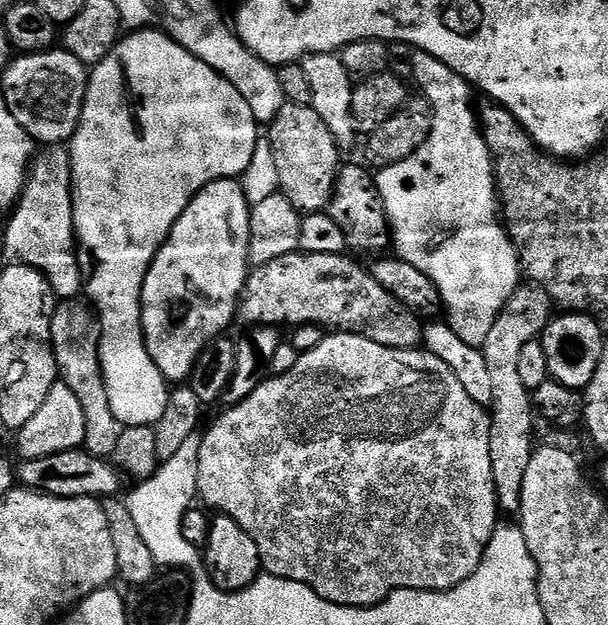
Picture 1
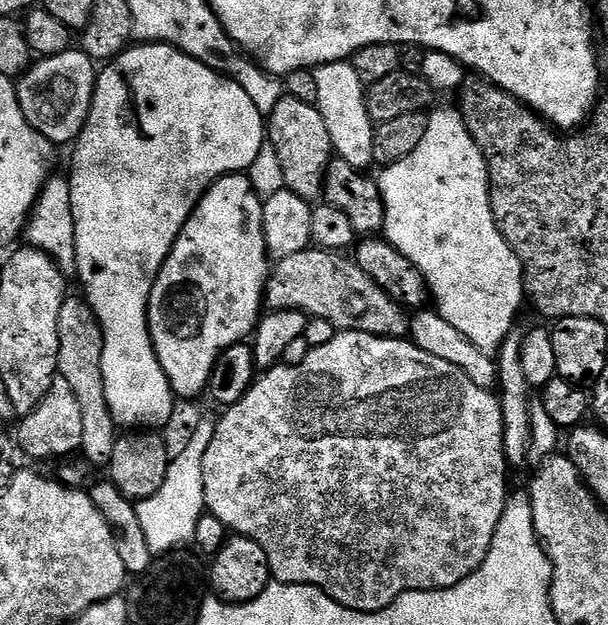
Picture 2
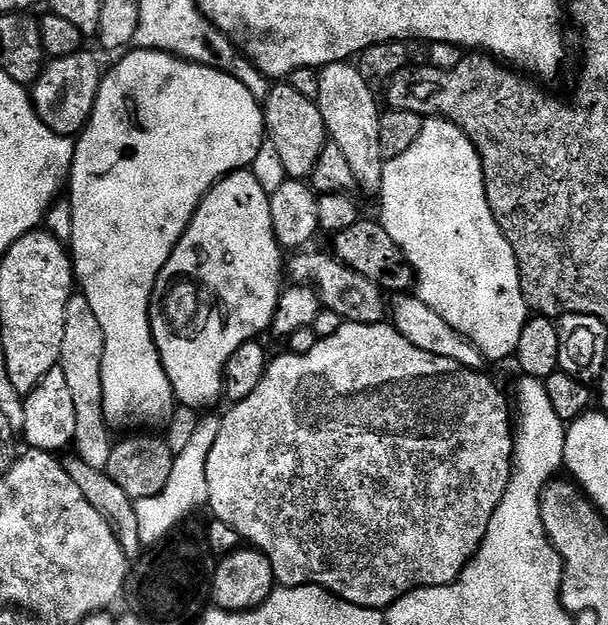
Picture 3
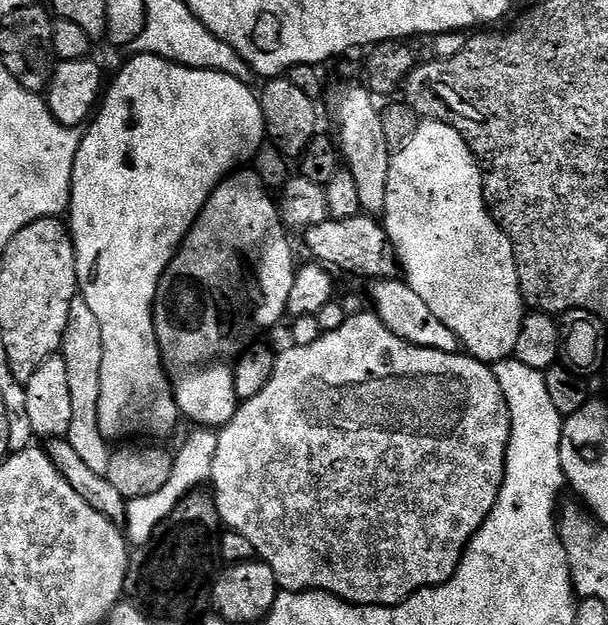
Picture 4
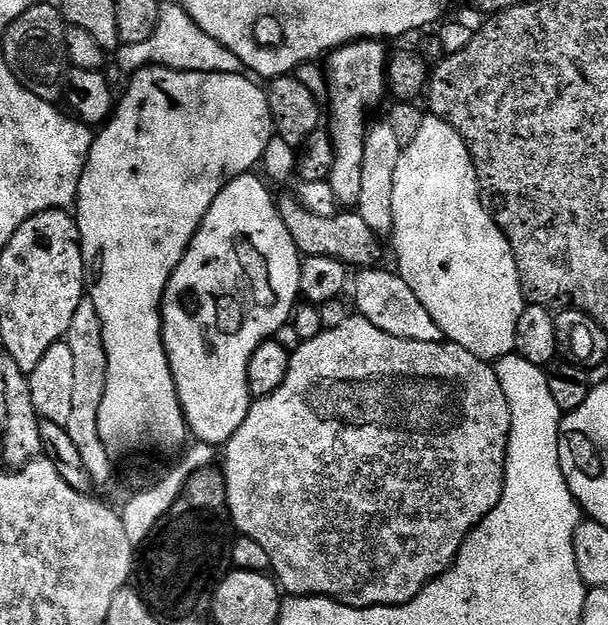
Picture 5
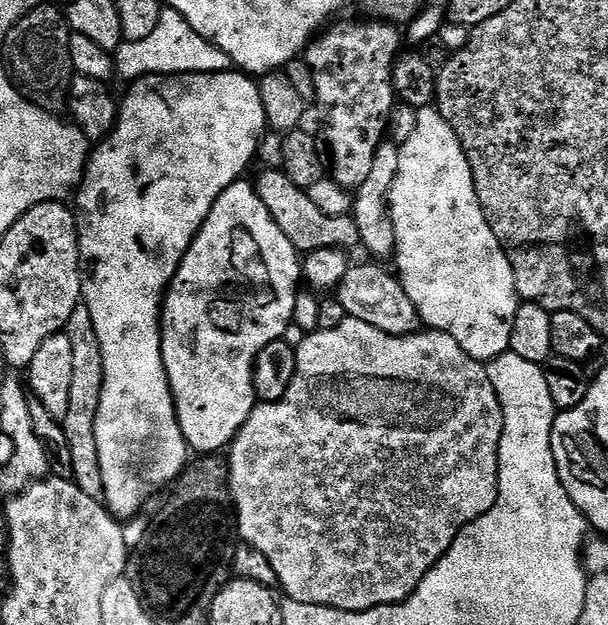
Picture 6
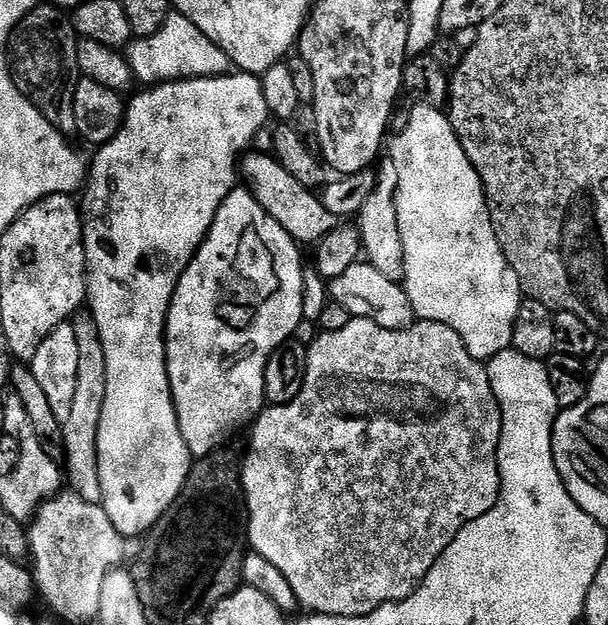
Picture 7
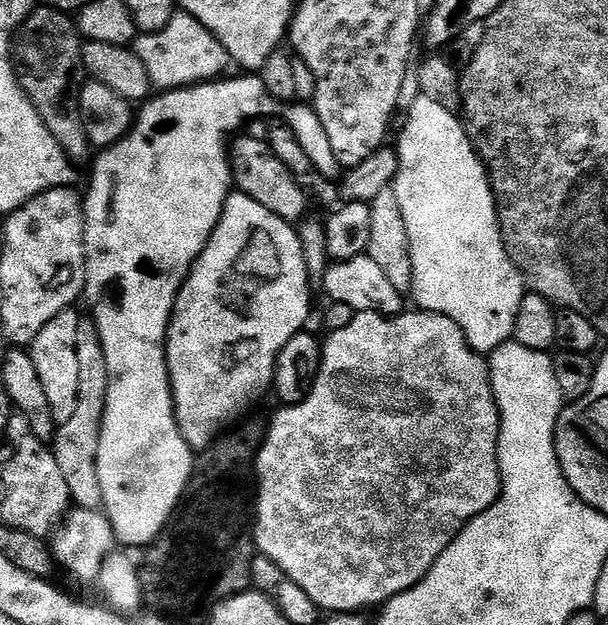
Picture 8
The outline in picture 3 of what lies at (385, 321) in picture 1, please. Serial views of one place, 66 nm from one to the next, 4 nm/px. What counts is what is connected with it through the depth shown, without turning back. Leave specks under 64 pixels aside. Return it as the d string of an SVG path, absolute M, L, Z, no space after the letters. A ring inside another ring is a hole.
M304 250L295 253L293 255L295 257L287 261L286 272L295 285L313 287L319 294L323 307L334 310L347 323L379 324L385 321L388 304L384 293L376 284L364 278L362 274L358 274L357 271L350 270L331 253L312 251Z

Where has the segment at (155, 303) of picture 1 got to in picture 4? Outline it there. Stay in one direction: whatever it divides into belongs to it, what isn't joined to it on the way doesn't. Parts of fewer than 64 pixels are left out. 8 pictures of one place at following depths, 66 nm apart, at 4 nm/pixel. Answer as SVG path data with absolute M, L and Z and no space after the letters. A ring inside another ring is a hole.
M244 171L225 178L212 191L211 198L180 244L156 291L156 337L176 406L185 421L193 420L193 425L213 430L229 424L238 407L233 365L216 363L227 356L239 357L259 337L256 336L259 332L285 319L298 267L298 260L292 257L292 244L288 241L289 233L284 221L280 219L277 201L268 197L269 189L255 171Z

